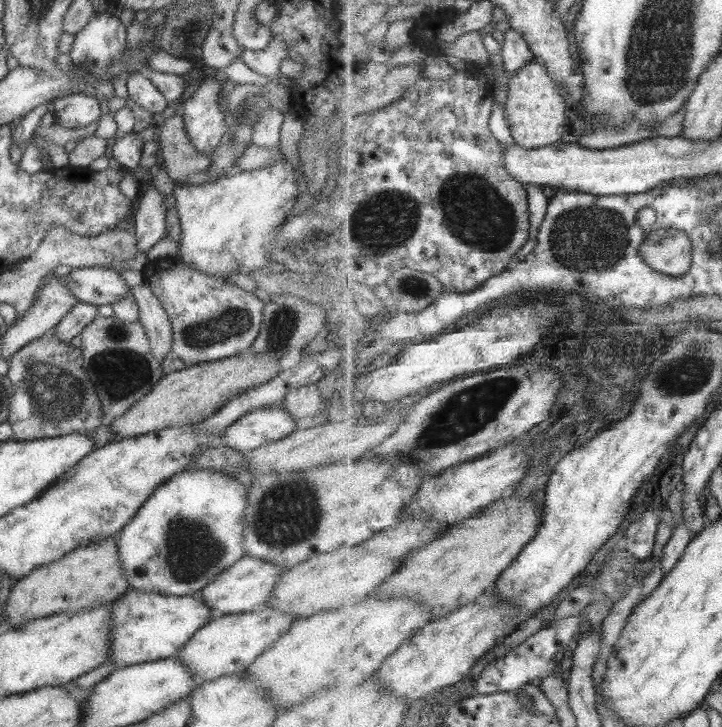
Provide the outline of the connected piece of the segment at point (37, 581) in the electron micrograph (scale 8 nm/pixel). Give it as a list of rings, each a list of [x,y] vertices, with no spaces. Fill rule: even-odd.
[[[115,536],[77,547],[55,562],[34,568],[11,588],[3,606],[4,620],[9,626],[21,626],[30,620],[51,616],[56,612],[79,612],[108,604],[127,592],[128,584],[119,563]]]

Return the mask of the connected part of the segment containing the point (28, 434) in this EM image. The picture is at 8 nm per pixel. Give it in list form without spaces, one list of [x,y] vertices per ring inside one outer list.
[[[53,329],[45,331],[43,336],[31,340],[8,358],[6,376],[14,386],[14,394],[9,404],[6,422],[11,425],[12,439],[15,441],[53,438],[72,432],[86,434],[103,422],[103,410],[98,396],[82,367],[80,348],[63,344],[53,333]]]

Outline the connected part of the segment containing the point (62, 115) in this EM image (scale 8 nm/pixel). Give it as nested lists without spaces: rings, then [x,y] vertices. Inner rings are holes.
[[[73,92],[52,101],[55,123],[63,128],[81,128],[97,121],[100,115],[98,96],[88,92]]]

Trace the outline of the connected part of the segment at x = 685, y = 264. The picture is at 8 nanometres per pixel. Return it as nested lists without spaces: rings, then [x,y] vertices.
[[[677,228],[659,229],[647,235],[640,255],[655,271],[675,277],[689,273],[694,260],[690,236]]]

